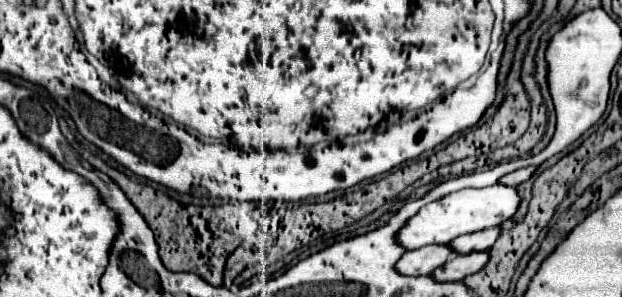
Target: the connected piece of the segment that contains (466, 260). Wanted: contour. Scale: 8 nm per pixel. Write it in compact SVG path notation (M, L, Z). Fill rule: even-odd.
M475 251L469 255L455 255L451 261L441 265L439 269L433 271L433 277L437 281L459 281L465 279L471 273L477 273L487 265L489 261L489 251Z

